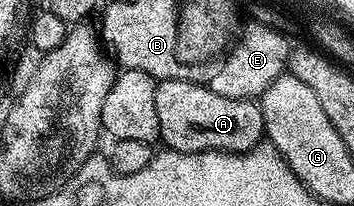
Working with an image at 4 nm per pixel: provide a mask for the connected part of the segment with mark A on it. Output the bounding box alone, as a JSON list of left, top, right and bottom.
[155,79,265,152]

